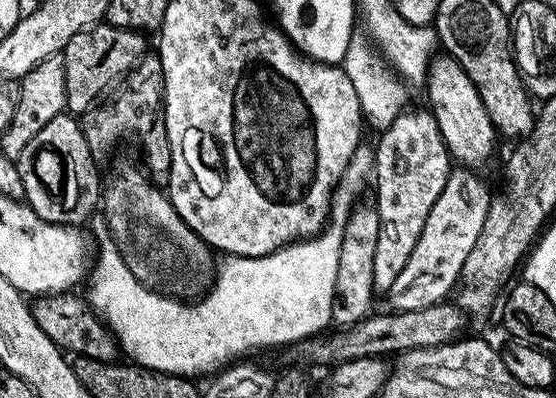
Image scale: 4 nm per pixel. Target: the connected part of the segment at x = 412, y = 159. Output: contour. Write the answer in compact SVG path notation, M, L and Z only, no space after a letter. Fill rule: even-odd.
M428 109L409 110L402 110L401 116L380 132L381 140L375 143L373 169L375 183L377 179L375 206L379 213L379 242L375 245L373 289L377 293L387 293L391 285L395 285L395 277L399 277L403 265L407 265L407 261L411 258L411 249L415 249L415 241L419 241L419 235L423 233L423 225L427 225L427 213L431 213L431 205L439 201L439 193L443 193L443 185L447 185L451 170L451 156L439 133L439 125L435 121L433 112Z

